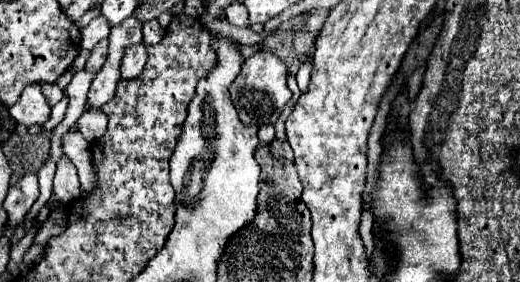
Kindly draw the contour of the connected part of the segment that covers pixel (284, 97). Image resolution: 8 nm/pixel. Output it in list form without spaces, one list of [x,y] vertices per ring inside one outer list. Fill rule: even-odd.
[[[257,52],[251,58],[247,58],[241,66],[241,72],[231,84],[231,100],[239,112],[239,120],[243,124],[253,124],[253,126],[263,126],[263,124],[273,124],[285,104],[291,100],[291,90],[287,88],[285,82],[287,76],[287,66],[271,52]]]

